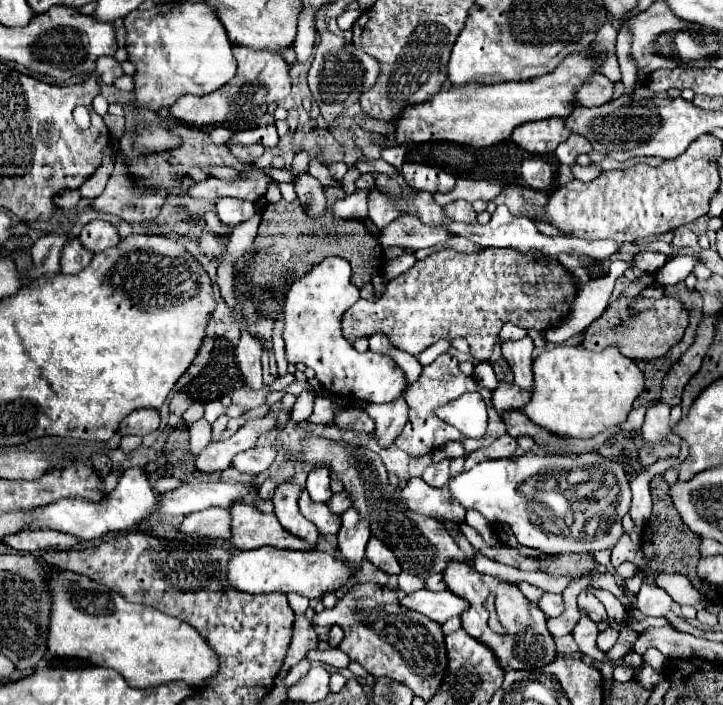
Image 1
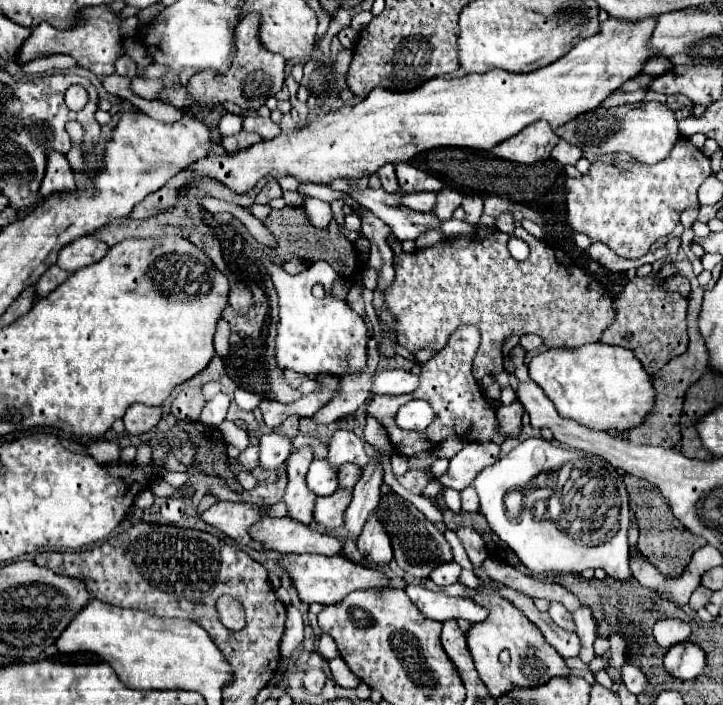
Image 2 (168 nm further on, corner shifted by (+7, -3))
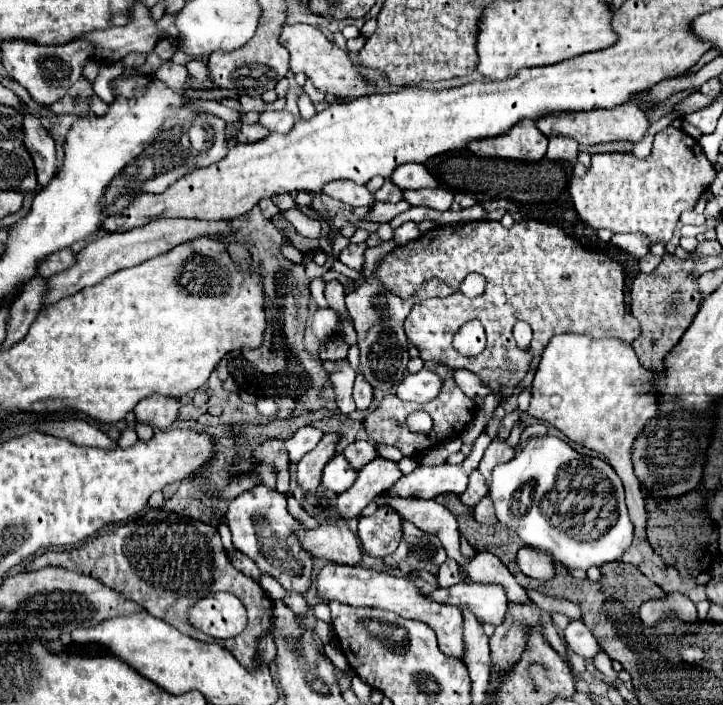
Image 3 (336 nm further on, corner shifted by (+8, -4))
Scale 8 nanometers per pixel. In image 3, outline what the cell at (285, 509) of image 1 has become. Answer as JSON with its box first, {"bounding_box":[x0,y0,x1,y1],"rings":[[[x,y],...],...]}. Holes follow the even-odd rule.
{"bounding_box":[296,433,338,491],"rings":[[[328,433],[320,439],[316,449],[306,453],[298,463],[296,463],[296,481],[304,491],[314,491],[314,487],[320,485],[320,475],[324,465],[334,457],[336,453],[336,441],[338,433]]]}

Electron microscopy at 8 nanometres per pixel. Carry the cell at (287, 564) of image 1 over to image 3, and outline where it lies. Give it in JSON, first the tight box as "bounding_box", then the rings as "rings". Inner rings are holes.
{"bounding_box":[316,563,464,659],"rings":[[[326,563],[316,577],[316,591],[322,601],[342,601],[346,605],[354,607],[380,607],[398,613],[406,619],[420,619],[426,625],[430,625],[438,635],[438,647],[446,655],[452,655],[456,659],[464,659],[464,625],[462,625],[462,613],[452,605],[442,605],[436,601],[426,599],[416,583],[406,577],[396,577],[386,571],[374,571],[364,567],[352,567],[352,565],[340,565],[340,563]]]}

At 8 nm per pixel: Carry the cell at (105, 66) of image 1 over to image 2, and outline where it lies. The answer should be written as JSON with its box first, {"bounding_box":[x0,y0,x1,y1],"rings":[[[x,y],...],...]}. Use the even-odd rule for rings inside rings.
{"bounding_box":[115,56,137,78],"rings":[[[121,56],[117,62],[115,62],[115,70],[117,70],[117,74],[121,74],[121,76],[129,76],[129,78],[133,78],[133,76],[137,76],[137,72],[135,72],[135,62],[129,58],[129,56]]]}

